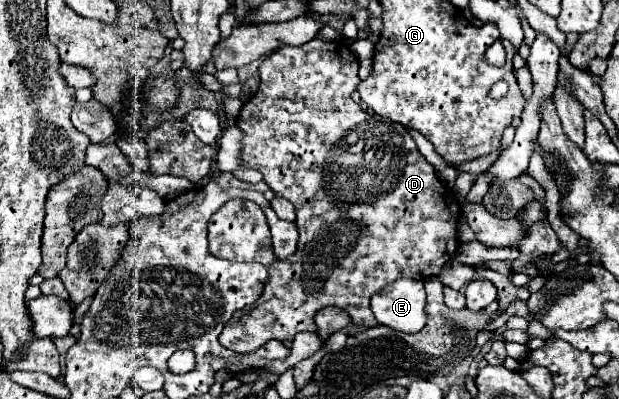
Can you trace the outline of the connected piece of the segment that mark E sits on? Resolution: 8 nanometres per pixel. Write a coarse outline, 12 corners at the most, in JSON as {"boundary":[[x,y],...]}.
{"boundary":[[402,278],[372,298],[376,320],[400,332],[426,324],[420,280]]}

